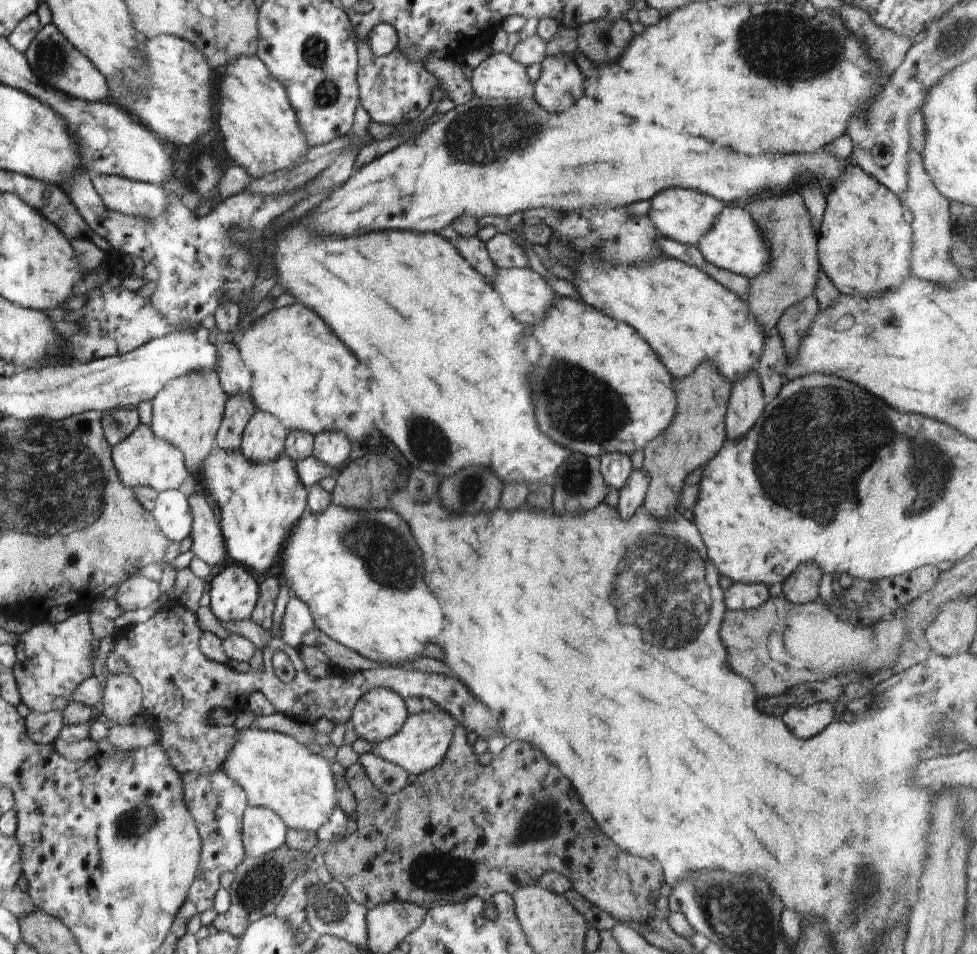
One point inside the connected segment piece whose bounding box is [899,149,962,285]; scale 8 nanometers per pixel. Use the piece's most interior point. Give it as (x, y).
(933, 227)

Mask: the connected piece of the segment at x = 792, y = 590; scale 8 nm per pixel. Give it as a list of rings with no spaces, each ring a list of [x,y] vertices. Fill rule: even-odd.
[[[801,563],[781,584],[783,596],[794,604],[815,601],[819,597],[822,572],[816,563]]]

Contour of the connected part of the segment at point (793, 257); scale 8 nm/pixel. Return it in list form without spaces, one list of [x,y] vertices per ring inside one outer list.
[[[798,191],[774,194],[772,198],[754,196],[754,200],[748,200],[744,208],[751,214],[765,242],[769,261],[758,276],[749,278],[749,289],[742,300],[767,336],[772,335],[772,330],[788,307],[813,294],[821,268],[817,249],[818,230],[812,226],[808,209]]]

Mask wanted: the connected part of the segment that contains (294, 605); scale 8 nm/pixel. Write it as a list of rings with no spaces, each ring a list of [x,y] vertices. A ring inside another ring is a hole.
[[[290,595],[283,614],[281,639],[290,647],[290,650],[296,649],[300,646],[302,637],[314,626],[308,605],[296,595]]]

